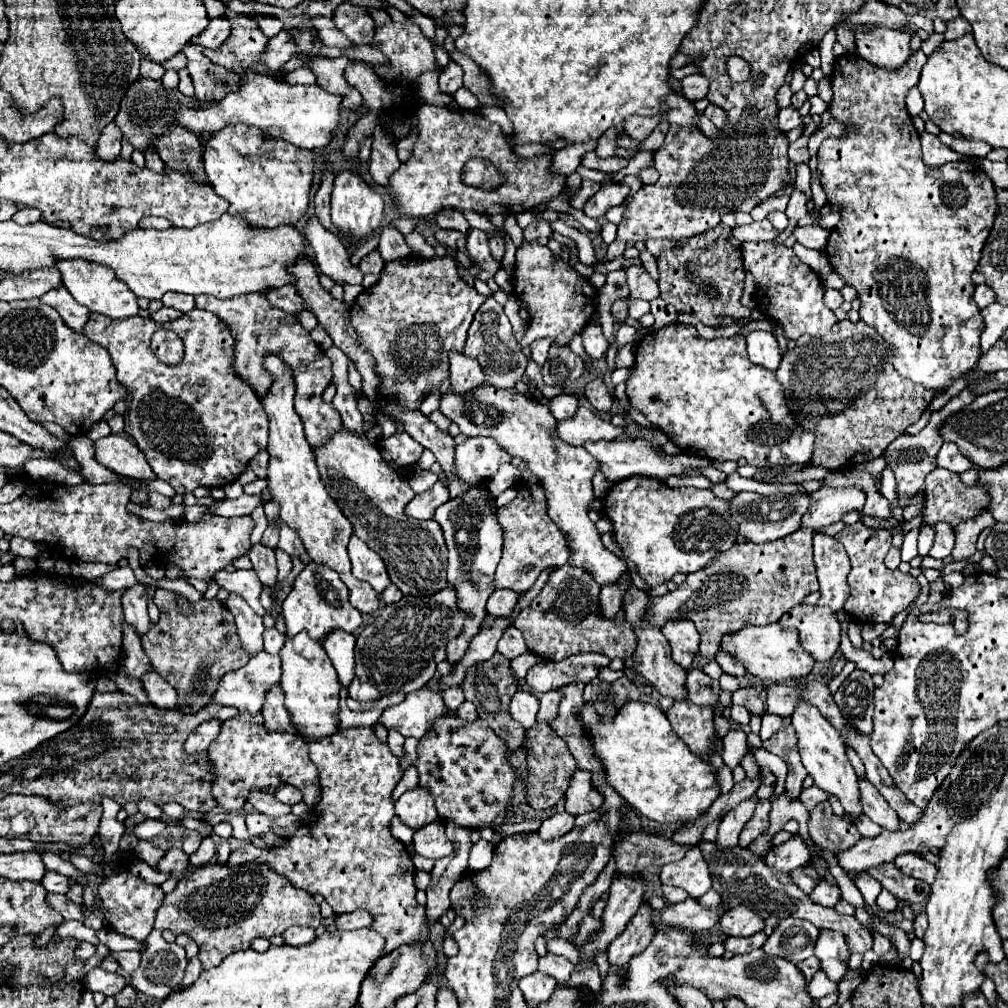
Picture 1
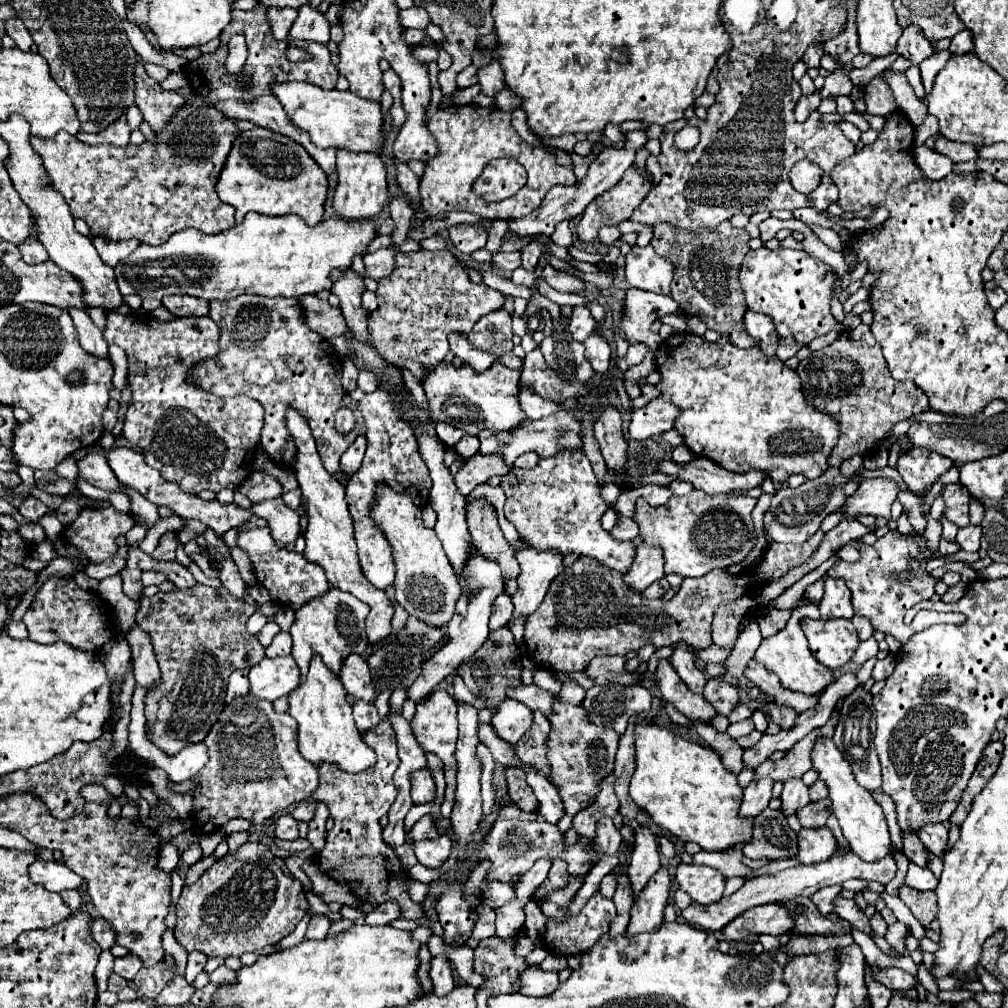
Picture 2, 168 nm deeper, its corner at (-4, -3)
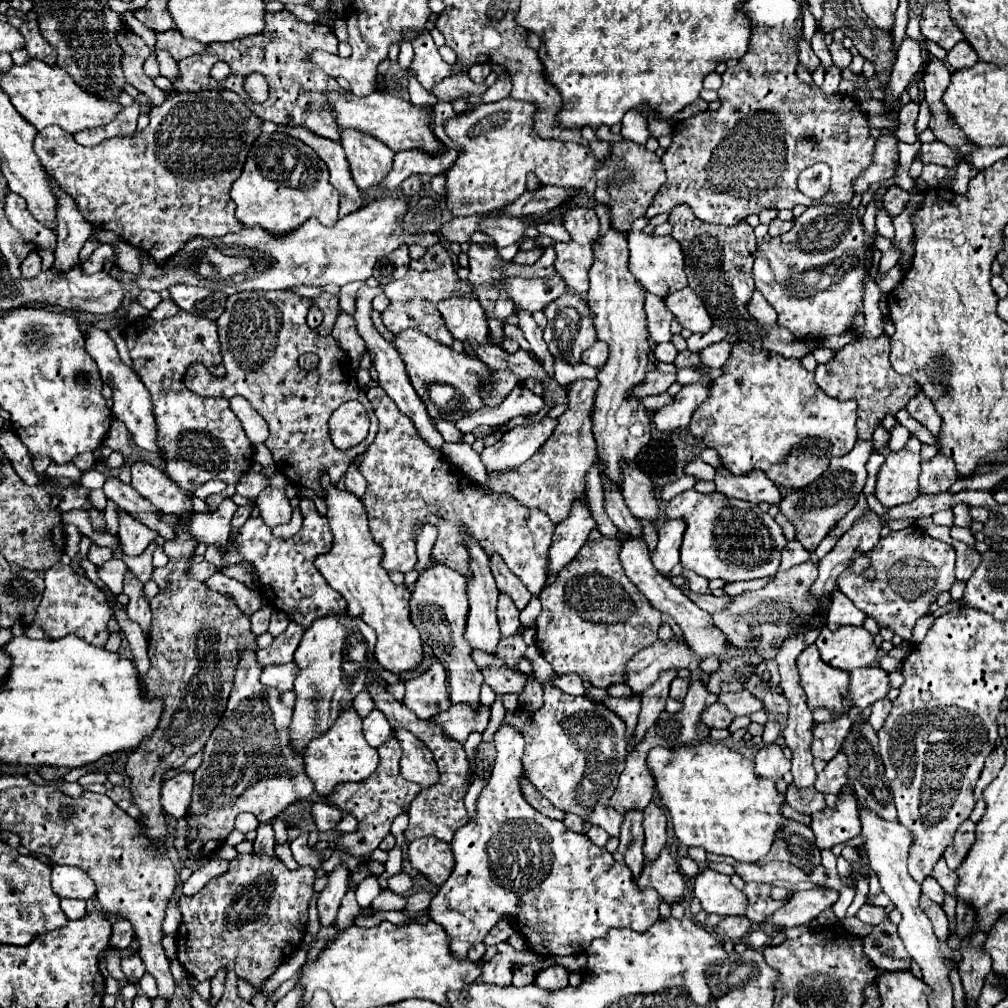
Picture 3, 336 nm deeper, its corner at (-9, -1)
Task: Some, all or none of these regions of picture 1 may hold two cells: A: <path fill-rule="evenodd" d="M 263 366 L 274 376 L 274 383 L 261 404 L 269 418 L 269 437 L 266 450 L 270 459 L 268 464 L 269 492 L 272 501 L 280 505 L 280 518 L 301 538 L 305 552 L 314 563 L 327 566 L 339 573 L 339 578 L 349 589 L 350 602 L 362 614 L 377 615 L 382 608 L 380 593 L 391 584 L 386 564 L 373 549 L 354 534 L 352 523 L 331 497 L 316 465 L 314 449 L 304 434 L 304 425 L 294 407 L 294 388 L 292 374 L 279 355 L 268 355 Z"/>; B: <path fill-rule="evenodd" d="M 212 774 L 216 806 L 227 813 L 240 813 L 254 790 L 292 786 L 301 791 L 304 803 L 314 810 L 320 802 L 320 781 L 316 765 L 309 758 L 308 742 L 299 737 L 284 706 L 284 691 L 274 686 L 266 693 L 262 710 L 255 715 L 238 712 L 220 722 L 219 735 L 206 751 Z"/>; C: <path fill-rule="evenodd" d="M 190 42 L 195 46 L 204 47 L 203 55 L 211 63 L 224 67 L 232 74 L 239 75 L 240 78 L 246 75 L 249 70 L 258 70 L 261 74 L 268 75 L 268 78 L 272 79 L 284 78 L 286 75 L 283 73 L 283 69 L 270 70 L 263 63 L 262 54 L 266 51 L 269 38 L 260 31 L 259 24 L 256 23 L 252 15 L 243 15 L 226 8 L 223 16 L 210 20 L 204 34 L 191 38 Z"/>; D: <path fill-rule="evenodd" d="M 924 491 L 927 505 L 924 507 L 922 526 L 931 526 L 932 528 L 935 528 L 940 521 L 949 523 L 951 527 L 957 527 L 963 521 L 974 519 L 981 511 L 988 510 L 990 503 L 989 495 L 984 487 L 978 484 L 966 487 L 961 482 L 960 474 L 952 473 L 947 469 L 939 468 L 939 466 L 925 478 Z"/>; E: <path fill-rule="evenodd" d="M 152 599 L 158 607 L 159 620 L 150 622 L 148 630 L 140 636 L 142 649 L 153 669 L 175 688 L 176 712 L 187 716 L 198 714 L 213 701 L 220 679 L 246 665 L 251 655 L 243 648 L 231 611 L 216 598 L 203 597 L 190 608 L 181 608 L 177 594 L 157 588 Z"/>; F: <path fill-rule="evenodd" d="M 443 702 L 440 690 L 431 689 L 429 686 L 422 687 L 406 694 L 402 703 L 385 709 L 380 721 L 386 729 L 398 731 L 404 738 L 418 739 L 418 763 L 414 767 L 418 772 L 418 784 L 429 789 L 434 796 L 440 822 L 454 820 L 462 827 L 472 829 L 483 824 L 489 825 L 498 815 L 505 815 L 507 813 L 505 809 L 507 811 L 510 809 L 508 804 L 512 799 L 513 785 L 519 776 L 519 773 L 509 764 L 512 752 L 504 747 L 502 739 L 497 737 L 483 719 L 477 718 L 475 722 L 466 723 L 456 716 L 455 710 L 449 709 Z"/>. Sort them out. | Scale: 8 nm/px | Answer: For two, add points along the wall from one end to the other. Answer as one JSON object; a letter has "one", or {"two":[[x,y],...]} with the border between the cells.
{"A":{"two":[[354,534],[347,543],[347,556],[351,563],[351,573],[366,582],[379,594]]},"B":{"two":[[260,712],[265,727],[268,730],[296,734]]},"C":{"two":[[222,16],[229,23],[229,33],[216,48],[204,48]]},"D":"one","E":"one","F":{"two":[[455,716],[440,717],[433,724],[433,727],[418,740]]}}

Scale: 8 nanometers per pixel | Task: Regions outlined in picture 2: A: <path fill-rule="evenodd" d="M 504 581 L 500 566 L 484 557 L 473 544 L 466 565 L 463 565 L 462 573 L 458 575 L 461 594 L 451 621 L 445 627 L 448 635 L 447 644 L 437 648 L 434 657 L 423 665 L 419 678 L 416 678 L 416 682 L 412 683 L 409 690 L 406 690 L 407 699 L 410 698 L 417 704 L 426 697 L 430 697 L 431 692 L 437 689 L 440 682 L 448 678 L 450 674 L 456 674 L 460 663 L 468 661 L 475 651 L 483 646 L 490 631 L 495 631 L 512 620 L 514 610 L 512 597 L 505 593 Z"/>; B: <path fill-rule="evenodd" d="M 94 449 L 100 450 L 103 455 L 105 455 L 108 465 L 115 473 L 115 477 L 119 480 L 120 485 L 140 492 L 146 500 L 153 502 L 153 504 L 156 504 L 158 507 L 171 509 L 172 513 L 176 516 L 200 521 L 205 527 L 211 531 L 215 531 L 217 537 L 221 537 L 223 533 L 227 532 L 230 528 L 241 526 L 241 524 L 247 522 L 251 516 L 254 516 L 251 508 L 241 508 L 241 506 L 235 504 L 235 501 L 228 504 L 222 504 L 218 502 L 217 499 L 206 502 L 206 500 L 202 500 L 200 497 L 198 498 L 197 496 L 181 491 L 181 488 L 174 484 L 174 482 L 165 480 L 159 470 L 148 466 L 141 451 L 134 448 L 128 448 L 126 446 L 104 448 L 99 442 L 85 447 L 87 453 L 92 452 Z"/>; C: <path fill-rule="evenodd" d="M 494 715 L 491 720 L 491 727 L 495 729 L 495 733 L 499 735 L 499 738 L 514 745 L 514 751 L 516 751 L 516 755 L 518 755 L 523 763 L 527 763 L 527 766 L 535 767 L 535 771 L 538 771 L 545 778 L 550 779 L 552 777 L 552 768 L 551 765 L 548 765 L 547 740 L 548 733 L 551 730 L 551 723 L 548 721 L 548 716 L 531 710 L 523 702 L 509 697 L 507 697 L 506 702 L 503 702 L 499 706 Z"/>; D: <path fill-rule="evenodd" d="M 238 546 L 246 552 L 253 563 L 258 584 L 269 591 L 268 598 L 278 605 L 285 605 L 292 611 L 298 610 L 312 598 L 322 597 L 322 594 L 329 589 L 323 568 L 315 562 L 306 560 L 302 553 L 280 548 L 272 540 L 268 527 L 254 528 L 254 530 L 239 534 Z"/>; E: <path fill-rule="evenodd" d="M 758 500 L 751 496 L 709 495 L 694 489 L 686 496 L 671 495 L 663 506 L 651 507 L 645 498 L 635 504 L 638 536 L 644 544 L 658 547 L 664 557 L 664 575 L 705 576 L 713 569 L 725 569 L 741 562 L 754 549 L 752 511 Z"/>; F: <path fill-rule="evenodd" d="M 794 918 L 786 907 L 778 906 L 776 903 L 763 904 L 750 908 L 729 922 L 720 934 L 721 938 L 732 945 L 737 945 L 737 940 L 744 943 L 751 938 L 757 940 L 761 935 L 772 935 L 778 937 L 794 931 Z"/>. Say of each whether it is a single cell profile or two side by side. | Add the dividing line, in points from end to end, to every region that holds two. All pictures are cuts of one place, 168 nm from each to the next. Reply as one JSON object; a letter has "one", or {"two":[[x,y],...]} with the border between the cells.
{"A":{"two":[[504,593],[501,593],[492,602],[488,620],[490,630]]},"B":"one","C":{"two":[[534,711],[531,717],[531,725],[513,744]]},"D":"one","E":"one","F":"one"}

